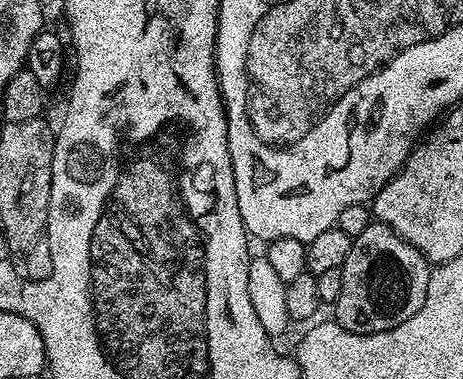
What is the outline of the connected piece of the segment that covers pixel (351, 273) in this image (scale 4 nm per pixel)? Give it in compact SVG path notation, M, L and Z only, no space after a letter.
M371 222L352 240L350 257L346 257L342 273L342 293L334 304L335 322L359 335L382 333L410 321L422 301L426 301L426 285L430 285L432 267L418 249L414 249L394 229L384 223Z

